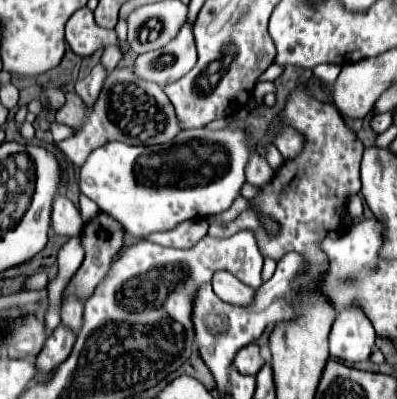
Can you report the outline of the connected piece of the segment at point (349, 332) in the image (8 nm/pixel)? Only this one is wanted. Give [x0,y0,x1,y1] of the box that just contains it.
[330,307,376,363]

